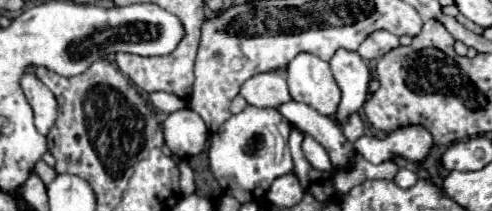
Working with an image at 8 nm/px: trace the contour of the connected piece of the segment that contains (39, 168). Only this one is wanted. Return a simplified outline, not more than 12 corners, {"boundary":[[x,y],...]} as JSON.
{"boundary":[[43,160],[35,164],[35,172],[45,184],[57,176],[51,166]]}

